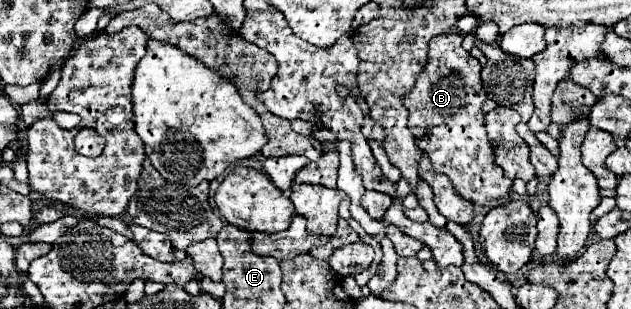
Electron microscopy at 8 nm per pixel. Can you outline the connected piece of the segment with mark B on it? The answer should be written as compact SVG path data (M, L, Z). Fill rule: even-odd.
M442 34L430 40L428 62L418 74L414 88L404 96L410 112L408 126L416 146L428 154L432 168L450 178L454 188L472 204L488 204L506 198L512 180L494 166L494 152L486 136L482 104L486 94L480 82L480 62L462 48L460 34Z

